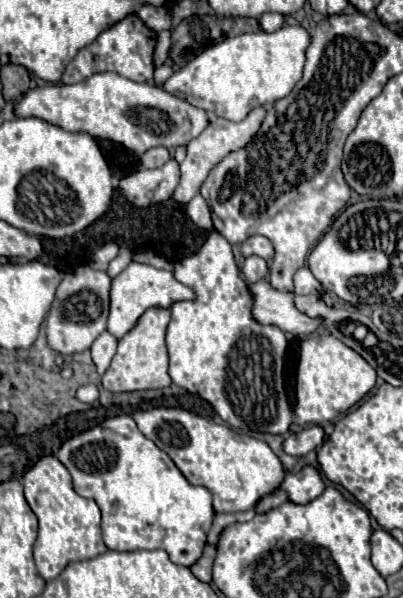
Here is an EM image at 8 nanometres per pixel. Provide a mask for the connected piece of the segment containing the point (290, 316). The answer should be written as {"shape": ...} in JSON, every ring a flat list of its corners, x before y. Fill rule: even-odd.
{"shape":[[264,278,250,286,254,296,254,318,262,324,274,324,292,334,314,334,322,328,320,318,310,318,294,306,294,292,280,292]]}

